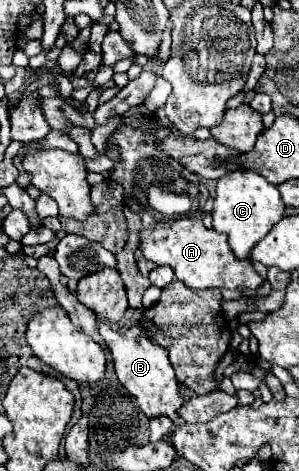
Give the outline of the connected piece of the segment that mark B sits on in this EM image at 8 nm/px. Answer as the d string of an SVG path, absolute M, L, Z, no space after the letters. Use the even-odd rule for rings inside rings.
M103 324L103 328L99 328L99 332L109 346L121 386L137 400L143 414L147 418L169 416L179 426L181 418L179 418L177 410L185 404L185 400L179 394L179 382L177 382L175 370L167 358L167 350L161 348L159 344L153 344L151 340L147 340L145 332L139 326L133 326L127 334L119 334L111 326Z

